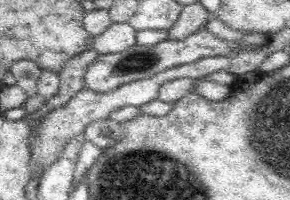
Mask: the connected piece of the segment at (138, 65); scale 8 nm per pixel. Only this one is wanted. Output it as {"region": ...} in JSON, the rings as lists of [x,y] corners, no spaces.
{"region":[[[201,28],[187,36],[185,40],[179,40],[179,42],[166,39],[163,42],[159,42],[156,46],[132,45],[119,53],[97,55],[95,60],[87,65],[83,72],[83,87],[101,94],[114,91],[124,84],[129,84],[129,82],[143,80],[143,78],[153,76],[177,65],[181,66],[195,62],[199,58],[207,56],[231,56],[231,54],[241,52],[240,50],[232,50],[233,44],[234,42],[220,40],[219,37]]]}

